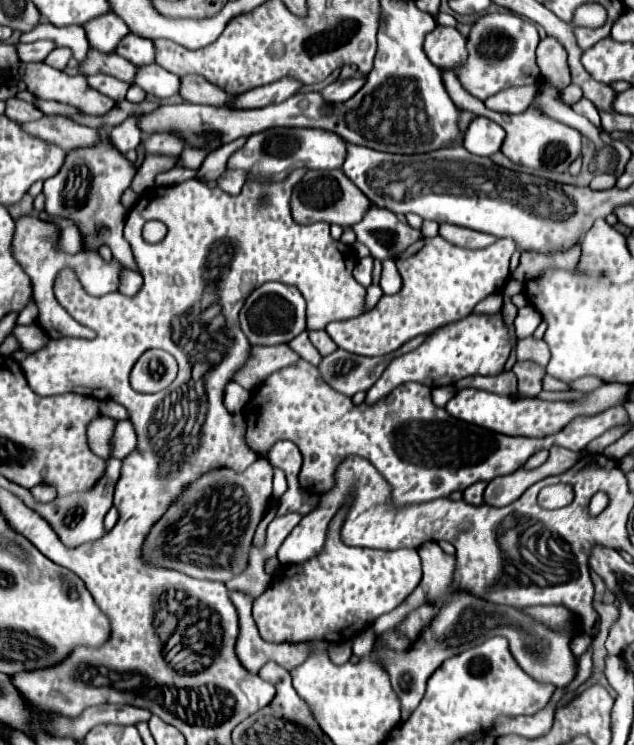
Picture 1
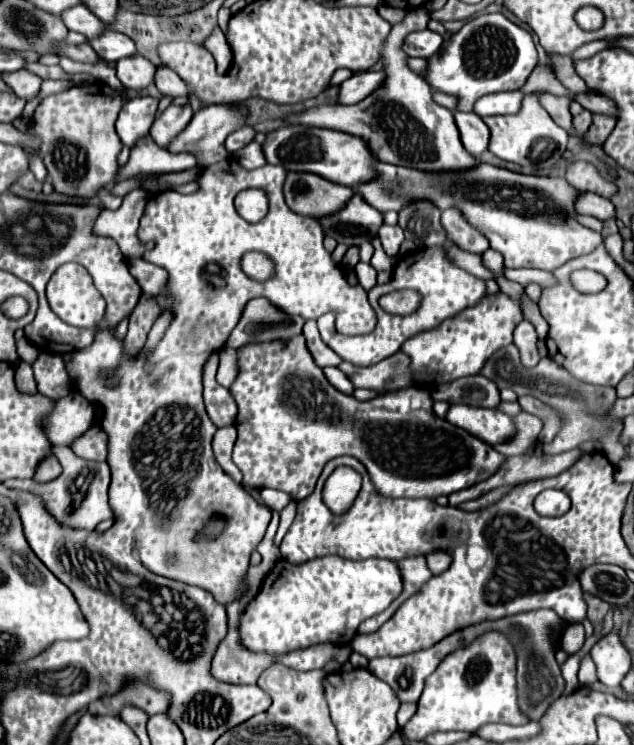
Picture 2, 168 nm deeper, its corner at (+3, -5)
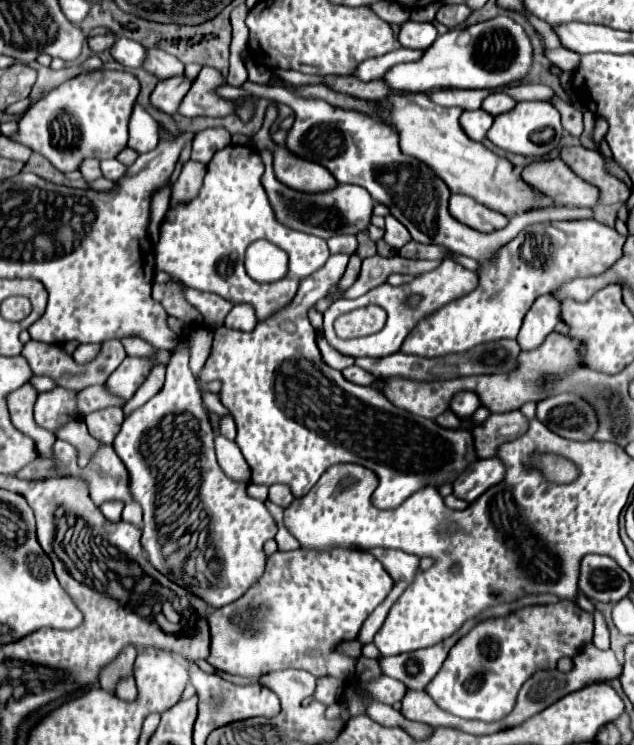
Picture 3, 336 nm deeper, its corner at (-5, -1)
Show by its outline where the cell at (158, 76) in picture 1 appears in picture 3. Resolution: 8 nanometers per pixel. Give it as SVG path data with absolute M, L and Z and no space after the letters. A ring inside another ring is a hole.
M118 38L116 46L110 50L116 62L120 62L124 68L142 68L146 62L146 48L134 40L128 38Z

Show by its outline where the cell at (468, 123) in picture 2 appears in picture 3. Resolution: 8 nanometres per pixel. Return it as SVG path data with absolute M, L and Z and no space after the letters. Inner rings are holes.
M466 110L460 116L460 126L474 142L482 142L486 138L492 122L494 118L486 110L472 110L472 112Z

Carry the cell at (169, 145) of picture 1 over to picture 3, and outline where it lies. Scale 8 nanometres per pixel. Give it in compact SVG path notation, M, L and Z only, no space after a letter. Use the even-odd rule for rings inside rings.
M202 68L194 80L190 92L180 102L178 114L186 118L194 116L226 116L232 112L232 102L216 96L216 88L224 84L222 76L214 68Z

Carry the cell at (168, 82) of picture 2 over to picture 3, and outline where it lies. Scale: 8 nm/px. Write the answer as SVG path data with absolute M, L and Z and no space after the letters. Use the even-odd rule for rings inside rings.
M148 50L148 62L144 62L144 70L158 76L160 80L166 80L166 78L182 76L184 64L162 50Z

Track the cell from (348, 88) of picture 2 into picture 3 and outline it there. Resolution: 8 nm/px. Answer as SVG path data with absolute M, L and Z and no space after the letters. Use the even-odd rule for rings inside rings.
M508 16L468 26L464 30L448 30L416 62L392 66L380 80L402 92L424 92L432 88L496 88L524 80L532 70L534 50L526 30Z

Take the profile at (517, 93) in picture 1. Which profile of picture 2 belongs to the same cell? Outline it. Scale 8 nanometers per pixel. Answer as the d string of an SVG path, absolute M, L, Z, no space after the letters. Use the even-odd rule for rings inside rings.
M514 90L514 92L496 92L496 94L486 94L478 98L474 112L478 116L498 116L498 114L516 114L520 110L520 104L524 100L524 94Z

